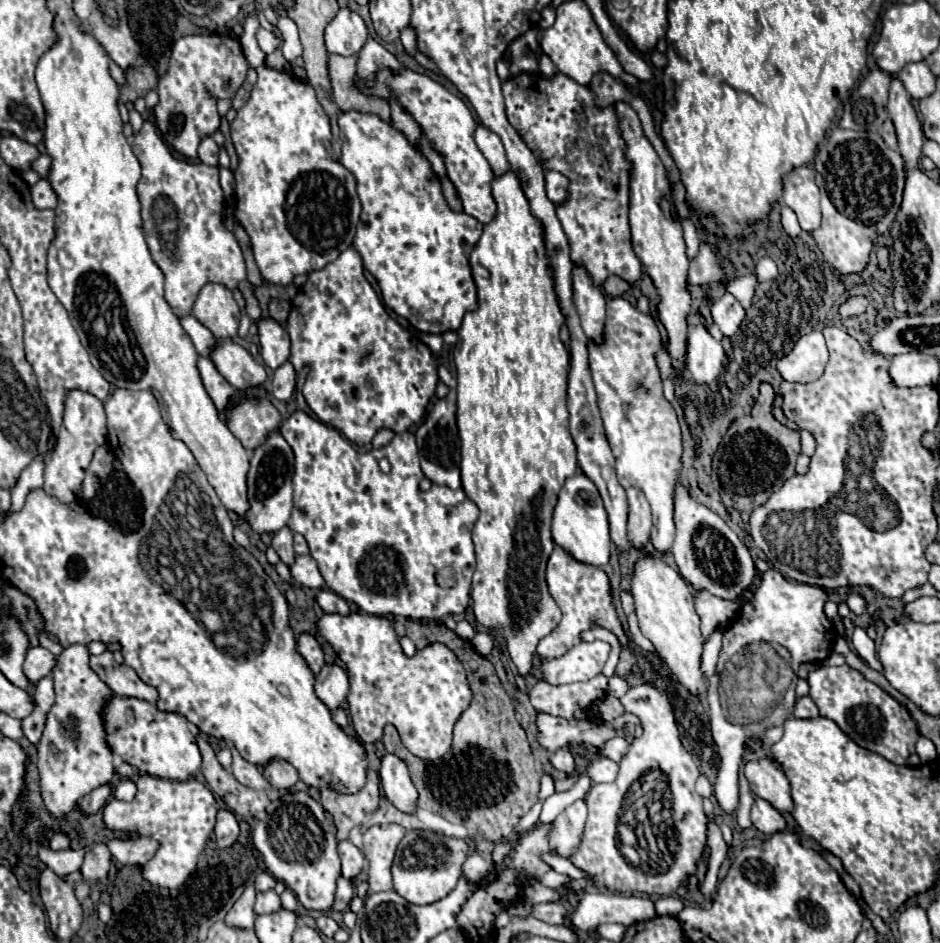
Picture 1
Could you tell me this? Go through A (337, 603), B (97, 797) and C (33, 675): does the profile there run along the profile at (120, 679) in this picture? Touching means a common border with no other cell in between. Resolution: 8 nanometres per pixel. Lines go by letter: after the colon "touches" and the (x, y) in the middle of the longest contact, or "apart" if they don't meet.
A: apart
B: apart
C: apart

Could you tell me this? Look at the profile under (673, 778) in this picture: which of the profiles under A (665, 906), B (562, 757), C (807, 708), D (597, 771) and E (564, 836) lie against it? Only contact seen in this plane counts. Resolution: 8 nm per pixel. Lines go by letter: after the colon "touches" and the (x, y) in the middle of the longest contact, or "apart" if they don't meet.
A: touches (666, 896)
B: apart
C: apart
D: touches (612, 781)
E: touches (584, 827)

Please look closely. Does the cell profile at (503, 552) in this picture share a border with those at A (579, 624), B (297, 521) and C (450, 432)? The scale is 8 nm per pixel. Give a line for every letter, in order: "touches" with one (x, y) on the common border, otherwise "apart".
A: touches (555, 603)
B: touches (472, 541)
C: touches (459, 441)

